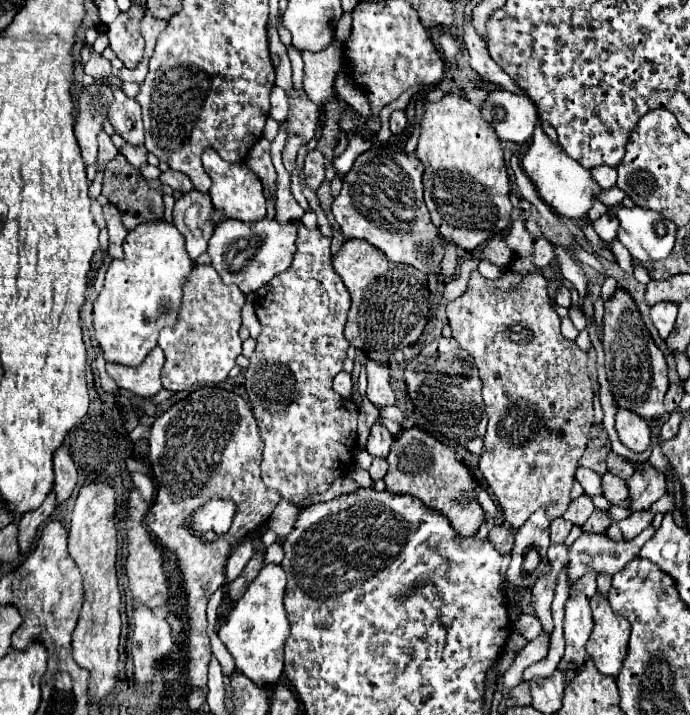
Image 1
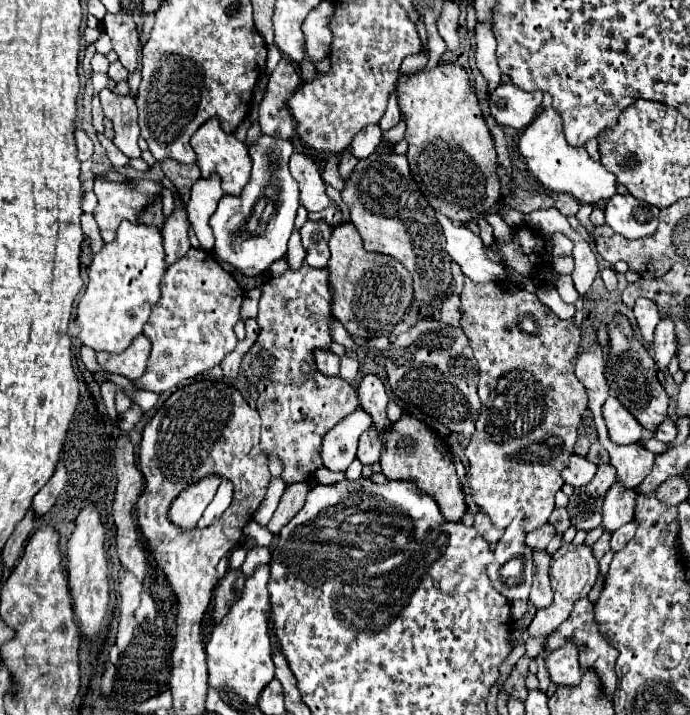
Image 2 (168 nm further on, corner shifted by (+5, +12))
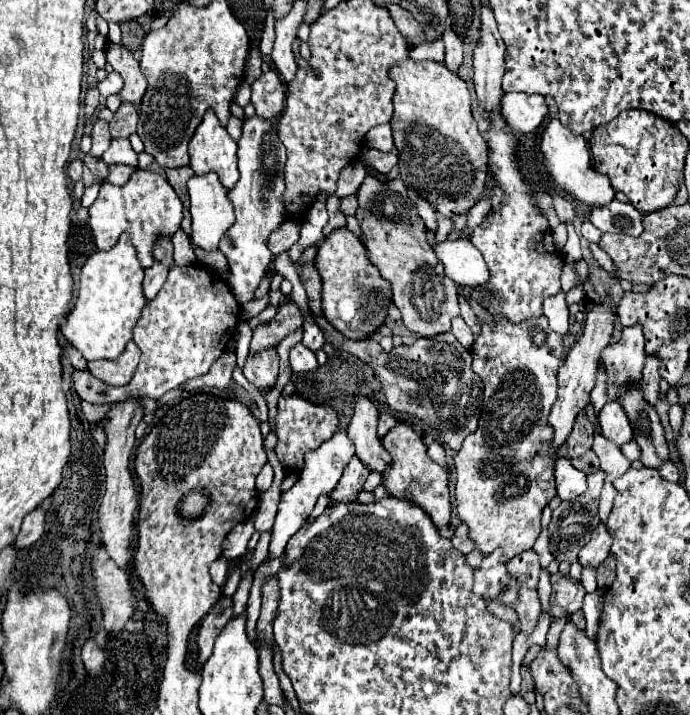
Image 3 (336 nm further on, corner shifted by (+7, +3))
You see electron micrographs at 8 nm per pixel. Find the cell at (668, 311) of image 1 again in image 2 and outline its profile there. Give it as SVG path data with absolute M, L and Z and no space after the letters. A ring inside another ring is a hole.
M639 298L639 300L635 300L633 314L635 314L637 326L639 326L639 332L641 332L641 340L645 344L651 344L653 342L653 330L657 326L657 322L661 320L659 312L657 312L657 306L651 300Z

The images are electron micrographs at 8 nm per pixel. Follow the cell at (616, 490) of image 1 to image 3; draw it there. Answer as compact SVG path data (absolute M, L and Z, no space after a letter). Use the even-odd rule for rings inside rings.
M597 471L587 477L587 491L573 501L561 501L561 505L553 511L553 519L549 523L549 533L551 533L551 553L555 555L557 561L573 561L581 547L589 541L591 531L599 525L599 497L601 497L601 487L605 483L605 473Z

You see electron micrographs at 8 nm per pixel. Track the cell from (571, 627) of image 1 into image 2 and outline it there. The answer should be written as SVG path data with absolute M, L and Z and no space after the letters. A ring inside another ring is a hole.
M567 642L563 648L549 652L549 656L545 656L545 666L555 686L573 688L579 684L583 674L579 666L579 652L571 642Z

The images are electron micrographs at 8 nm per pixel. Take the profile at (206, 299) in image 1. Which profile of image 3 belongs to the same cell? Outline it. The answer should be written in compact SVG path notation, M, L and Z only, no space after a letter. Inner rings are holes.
M201 265L173 267L169 271L169 277L167 277L165 285L157 293L157 297L145 305L145 309L141 313L141 319L135 325L133 341L141 349L143 361L139 363L131 383L127 383L125 387L111 387L111 385L103 383L101 379L93 377L85 369L85 371L73 371L73 387L77 391L77 395L87 403L119 403L119 401L125 401L129 397L159 399L161 395L165 395L171 389L177 389L185 381L205 375L211 369L211 365L227 349L227 345L233 339L233 333L237 329L237 323L239 323L239 303L233 297L229 285L223 279L219 279L217 275L213 275L211 271L207 271Z

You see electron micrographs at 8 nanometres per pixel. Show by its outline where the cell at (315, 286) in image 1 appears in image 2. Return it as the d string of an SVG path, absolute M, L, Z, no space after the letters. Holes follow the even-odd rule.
M307 264L301 266L301 270L293 272L291 268L277 276L269 278L263 284L263 296L259 302L259 314L257 322L261 326L259 338L253 344L253 348L245 354L241 368L245 376L257 386L259 390L259 402L257 410L261 414L261 448L263 452L273 452L283 462L283 482L305 482L317 468L321 468L321 440L323 436L345 416L355 412L359 408L359 400L355 390L343 380L343 378L329 378L317 372L313 362L313 350L323 348L329 350L331 336L329 336L329 318L331 318L331 288L329 288L329 272L317 270Z

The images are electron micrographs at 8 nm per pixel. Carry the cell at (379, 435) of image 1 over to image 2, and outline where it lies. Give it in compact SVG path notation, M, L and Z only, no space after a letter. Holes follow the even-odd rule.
M369 428L369 430L363 432L361 438L359 438L357 460L359 460L363 466L367 466L367 464L375 464L375 462L379 462L381 448L383 448L383 444L381 444L379 434L377 434L373 428Z

